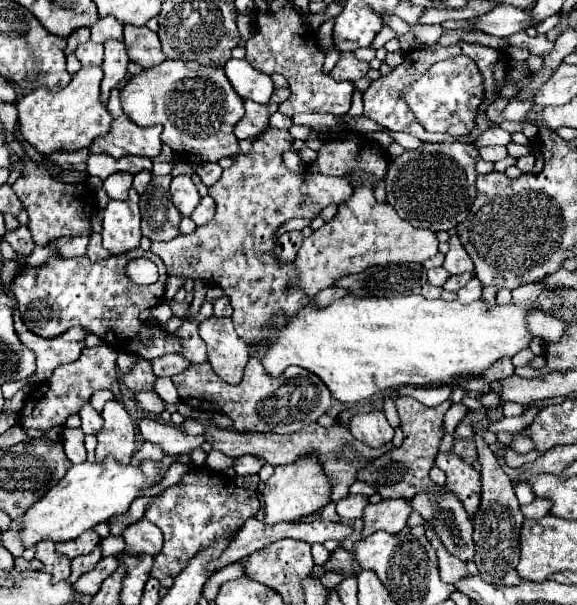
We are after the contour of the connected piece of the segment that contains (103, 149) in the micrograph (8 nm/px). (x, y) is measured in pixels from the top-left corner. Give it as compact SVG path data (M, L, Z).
M111 90L107 110L113 116L113 126L107 136L95 138L95 142L89 146L89 152L93 154L109 154L113 158L123 158L129 154L147 156L153 158L161 152L161 126L149 126L141 128L135 122L127 118L121 106L121 90Z

